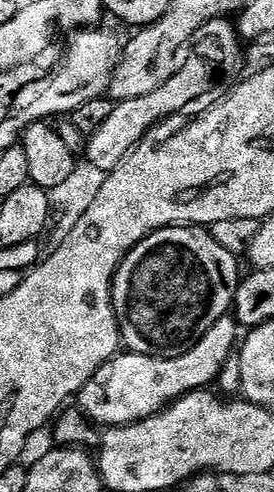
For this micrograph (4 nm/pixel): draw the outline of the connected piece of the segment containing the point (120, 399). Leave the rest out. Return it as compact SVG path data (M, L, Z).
M234 315L222 316L209 332L204 332L203 337L198 340L185 354L173 358L161 358L160 356L146 356L137 354L130 350L120 351L114 358L107 361L85 382L85 386L79 391L77 397L78 411L82 412L92 424L96 426L118 426L121 424L132 424L138 420L149 418L157 414L162 408L168 408L172 402L179 400L185 394L198 392L214 385L222 368L228 359L233 356L237 348L237 337L241 329L235 323Z

